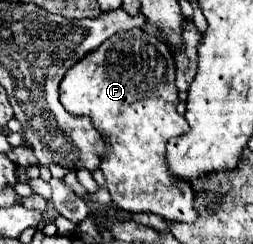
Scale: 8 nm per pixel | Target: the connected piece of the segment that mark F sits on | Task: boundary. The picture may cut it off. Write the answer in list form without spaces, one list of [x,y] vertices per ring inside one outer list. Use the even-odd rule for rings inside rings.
[[[128,30],[128,32],[120,32],[120,34],[114,34],[112,38],[108,38],[108,42],[104,42],[104,46],[100,46],[100,50],[96,50],[96,54],[88,54],[88,58],[84,58],[84,62],[78,62],[76,66],[72,66],[72,70],[68,70],[68,74],[64,76],[64,82],[60,84],[60,102],[62,106],[74,114],[74,116],[88,116],[94,124],[94,128],[102,134],[104,142],[106,142],[106,154],[104,158],[100,160],[100,170],[104,172],[104,178],[106,178],[106,188],[112,196],[112,202],[120,208],[120,210],[126,210],[126,212],[154,212],[162,218],[168,218],[168,220],[176,220],[176,222],[194,222],[196,220],[196,210],[192,210],[192,198],[194,198],[194,192],[190,188],[188,182],[178,182],[178,178],[170,172],[168,164],[166,164],[166,144],[170,138],[174,136],[182,136],[190,130],[188,122],[184,116],[180,116],[176,112],[176,104],[178,104],[178,90],[174,86],[174,56],[170,52],[170,48],[166,44],[162,44],[160,40],[156,40],[154,36],[142,32],[142,30]]]

